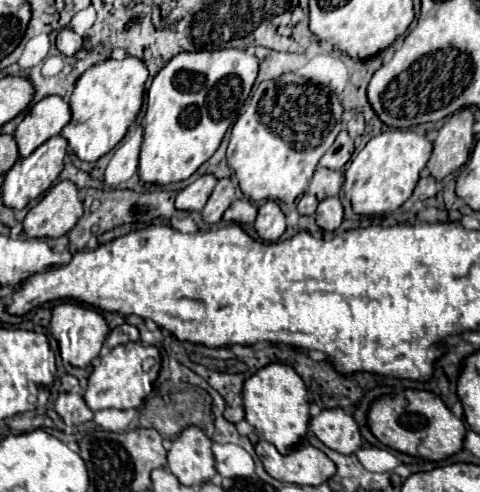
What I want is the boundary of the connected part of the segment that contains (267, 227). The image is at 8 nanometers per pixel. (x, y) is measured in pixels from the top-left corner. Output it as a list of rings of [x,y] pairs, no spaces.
[[[265,202],[259,208],[255,230],[263,240],[269,240],[269,242],[279,240],[279,236],[285,232],[285,214],[281,212],[277,202]]]

